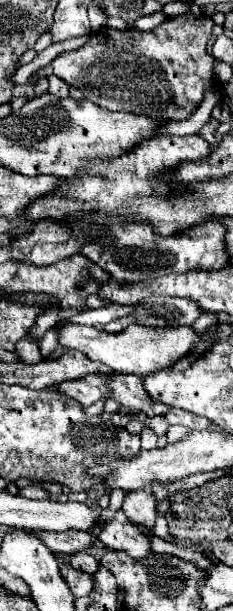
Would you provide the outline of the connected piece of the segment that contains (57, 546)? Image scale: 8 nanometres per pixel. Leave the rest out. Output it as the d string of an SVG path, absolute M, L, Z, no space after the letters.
M37 532L37 536L45 542L51 552L75 554L89 548L95 542L91 532Z

